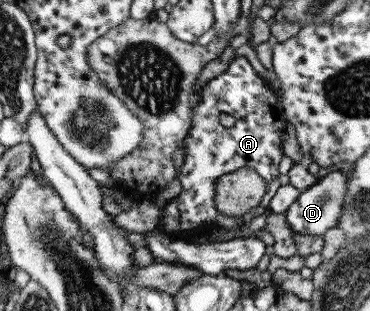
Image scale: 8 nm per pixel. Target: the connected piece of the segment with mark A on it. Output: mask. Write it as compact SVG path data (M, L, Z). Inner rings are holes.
M237 56L232 59L228 67L222 74L213 77L207 82L200 94L200 104L191 106L191 126L183 139L186 146L183 164L178 169L177 178L180 182L180 192L176 197L169 200L163 206L163 218L159 221L156 229L166 233L170 239L184 239L191 237L205 236L206 225L210 223L214 227L220 228L242 228L246 226L251 219L260 216L264 211L268 210L268 202L272 198L276 189L280 186L278 183L278 162L280 162L283 153L281 150L280 136L284 132L287 125L285 116L283 115L283 107L276 100L275 94L270 90L268 82L262 77L258 76L248 60L243 56ZM220 114L226 114L234 118L234 125L226 128L220 125L218 117ZM248 166L254 169L254 172L266 182L266 190L260 203L246 212L241 217L227 218L220 212L217 212L214 207L214 186L216 180L224 174L236 171L238 168Z

